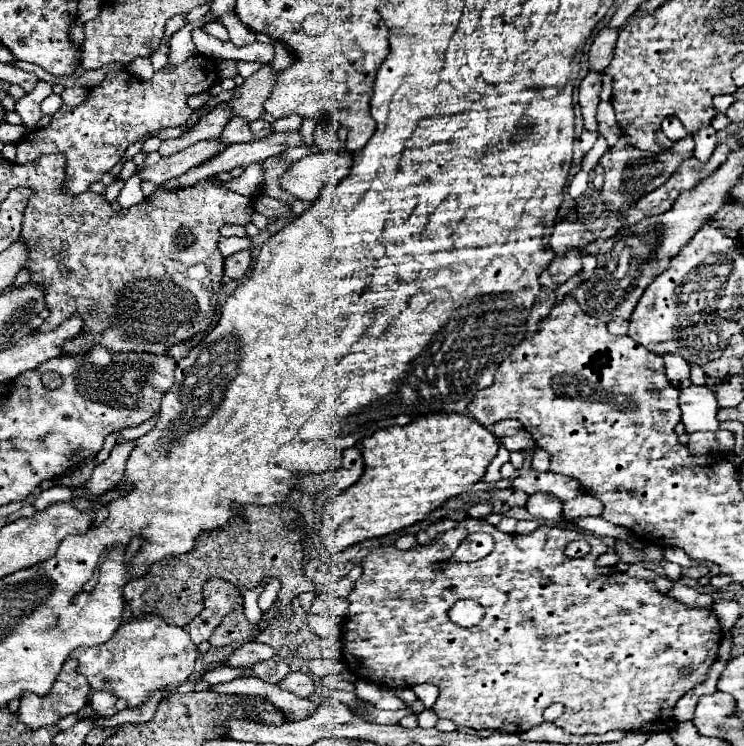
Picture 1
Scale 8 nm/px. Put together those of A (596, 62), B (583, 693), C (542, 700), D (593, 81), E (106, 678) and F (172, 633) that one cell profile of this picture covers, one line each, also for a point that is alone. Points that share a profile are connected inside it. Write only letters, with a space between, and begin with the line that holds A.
A
B C
D
E F

